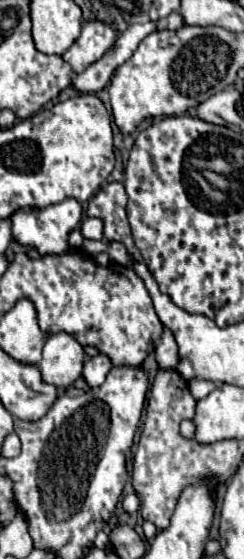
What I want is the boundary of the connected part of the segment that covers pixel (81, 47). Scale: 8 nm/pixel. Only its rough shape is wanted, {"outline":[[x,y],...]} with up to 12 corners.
{"outline":[[85,22],[63,60],[81,74],[115,42],[103,22]]}

